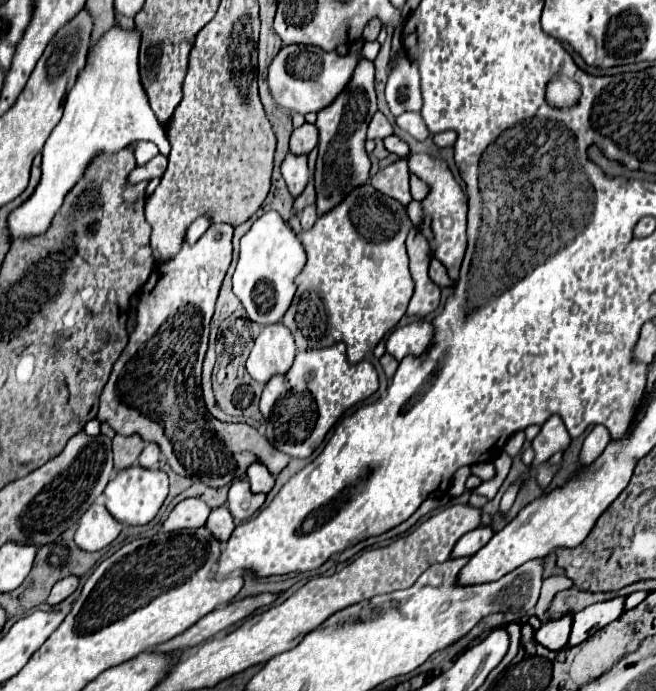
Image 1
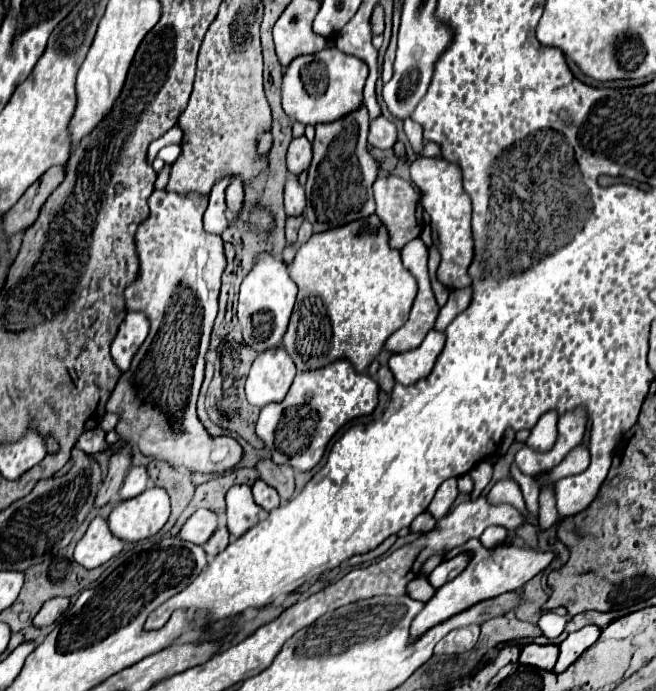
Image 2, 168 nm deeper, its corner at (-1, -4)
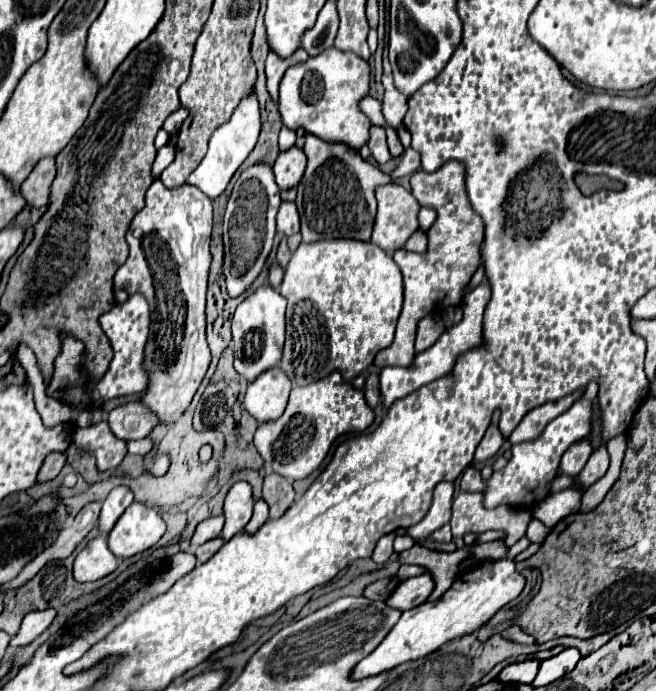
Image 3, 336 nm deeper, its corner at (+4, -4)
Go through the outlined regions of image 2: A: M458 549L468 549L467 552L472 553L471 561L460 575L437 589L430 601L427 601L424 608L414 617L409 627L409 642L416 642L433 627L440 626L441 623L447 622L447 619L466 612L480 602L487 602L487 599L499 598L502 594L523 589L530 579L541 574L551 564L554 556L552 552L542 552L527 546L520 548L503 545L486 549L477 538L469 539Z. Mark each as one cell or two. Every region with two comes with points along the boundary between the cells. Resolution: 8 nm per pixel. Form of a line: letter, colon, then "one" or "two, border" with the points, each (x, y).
A: one

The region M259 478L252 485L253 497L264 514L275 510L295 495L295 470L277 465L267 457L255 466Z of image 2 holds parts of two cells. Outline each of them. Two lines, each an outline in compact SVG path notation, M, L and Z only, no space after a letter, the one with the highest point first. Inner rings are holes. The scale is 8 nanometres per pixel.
M267 457L259 460L255 468L263 483L267 483L277 491L282 503L287 503L293 498L295 495L295 470L293 467L277 465Z
M258 478L251 488L253 497L260 508L262 508L264 514L282 505L277 491L273 490L273 487L268 486L267 483L263 483L262 479Z

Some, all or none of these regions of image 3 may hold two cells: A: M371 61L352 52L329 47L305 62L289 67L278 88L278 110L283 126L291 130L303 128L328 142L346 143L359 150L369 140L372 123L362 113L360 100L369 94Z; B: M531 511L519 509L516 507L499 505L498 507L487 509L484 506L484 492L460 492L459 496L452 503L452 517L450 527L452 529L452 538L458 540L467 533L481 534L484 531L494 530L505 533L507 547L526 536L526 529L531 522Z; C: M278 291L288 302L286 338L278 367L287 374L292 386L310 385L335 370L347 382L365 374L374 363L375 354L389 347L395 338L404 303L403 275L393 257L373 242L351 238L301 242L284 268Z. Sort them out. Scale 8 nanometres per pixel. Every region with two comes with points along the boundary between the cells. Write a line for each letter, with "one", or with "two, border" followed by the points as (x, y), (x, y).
A: one
B: one
C: one

